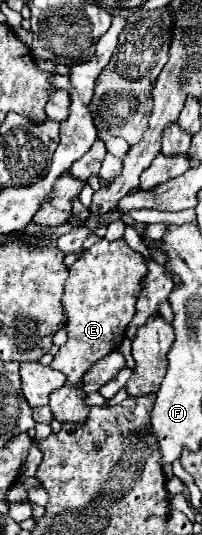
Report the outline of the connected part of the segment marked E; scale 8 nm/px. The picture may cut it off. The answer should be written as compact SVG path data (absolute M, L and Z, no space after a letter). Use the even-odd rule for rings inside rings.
M100 239L90 249L82 251L78 261L70 267L62 295L62 307L68 319L68 341L58 349L50 363L52 369L66 375L66 383L52 391L50 397L50 409L56 421L82 425L88 419L90 405L86 405L88 395L82 389L82 377L98 359L118 349L118 345L124 341L126 327L136 311L136 297L140 295L142 279L148 273L146 263L148 261L138 251L128 247L124 239Z

